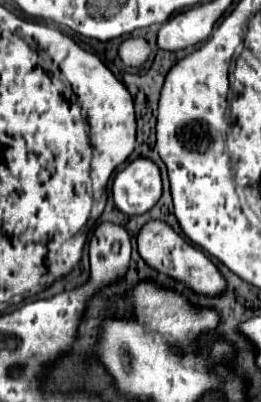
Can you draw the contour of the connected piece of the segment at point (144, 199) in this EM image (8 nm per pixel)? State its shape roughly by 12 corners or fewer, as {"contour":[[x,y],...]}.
{"contour":[[134,159],[112,181],[124,215],[150,211],[162,195],[160,169]]}

